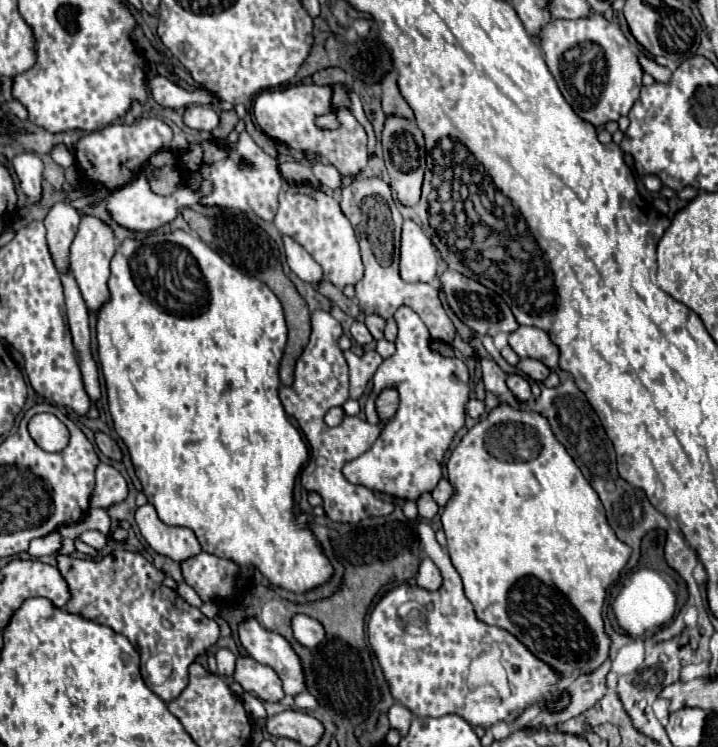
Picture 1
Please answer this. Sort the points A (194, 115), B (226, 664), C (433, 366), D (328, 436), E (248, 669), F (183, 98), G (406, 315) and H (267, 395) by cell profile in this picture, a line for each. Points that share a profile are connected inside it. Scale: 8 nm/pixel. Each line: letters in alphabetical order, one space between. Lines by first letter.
A
B
C G
D
E
F
H

